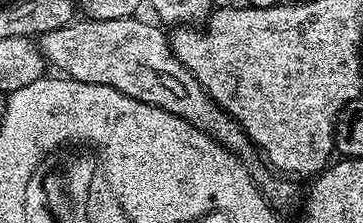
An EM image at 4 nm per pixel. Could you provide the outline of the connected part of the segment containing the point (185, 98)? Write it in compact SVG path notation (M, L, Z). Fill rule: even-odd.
M139 16L121 20L76 20L53 32L38 35L37 45L48 67L56 66L62 77L85 84L112 86L117 92L125 92L125 96L133 96L133 100L173 112L173 116L181 116L181 120L204 130L210 138L217 140L217 144L243 161L251 171L252 180L276 207L289 205L295 198L296 183L272 172L262 161L255 162L257 151L245 131L208 96L205 88L201 88L197 76L177 60L171 50L170 37L151 22L142 22Z

